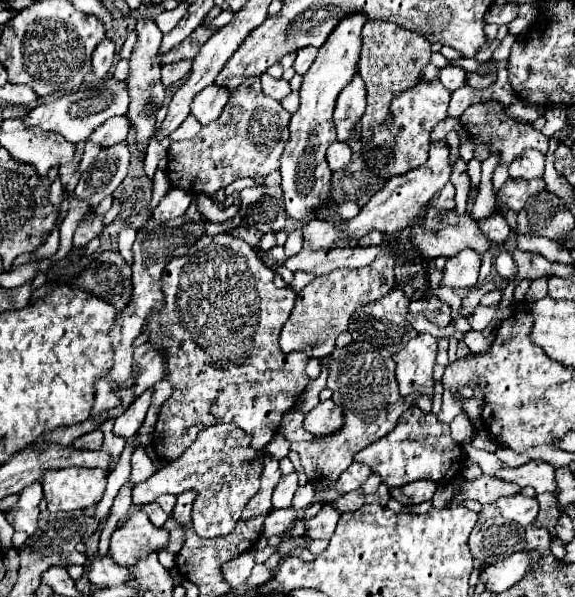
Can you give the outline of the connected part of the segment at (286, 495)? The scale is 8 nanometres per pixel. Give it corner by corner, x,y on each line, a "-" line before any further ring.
290,473
286,475
284,479
280,479
276,491
274,491
274,497
272,497
272,505
276,509
284,509
284,507
290,507
292,503
292,497
298,489
298,475
296,473

